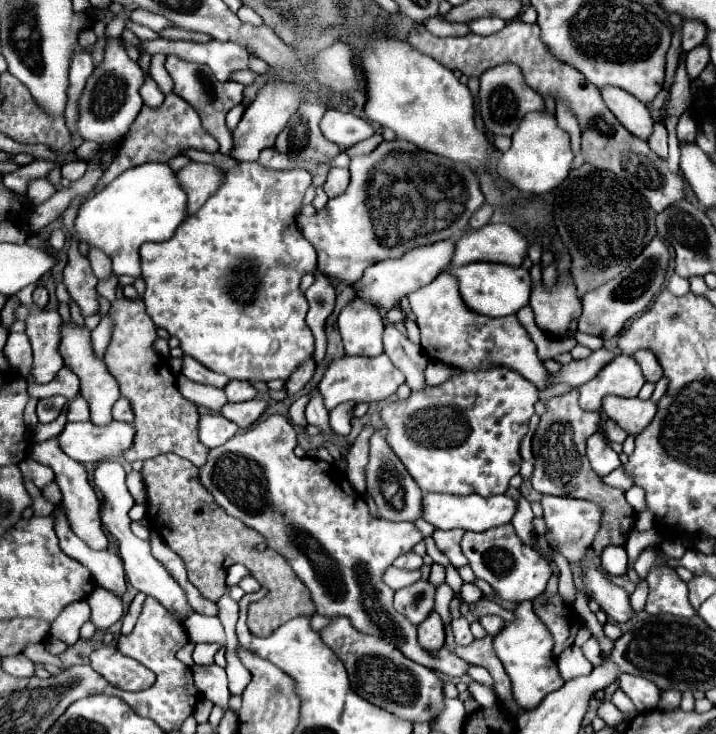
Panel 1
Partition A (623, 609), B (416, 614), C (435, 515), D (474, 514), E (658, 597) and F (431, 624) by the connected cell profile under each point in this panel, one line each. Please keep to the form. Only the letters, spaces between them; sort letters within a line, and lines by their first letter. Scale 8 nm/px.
A
B
C D
E
F

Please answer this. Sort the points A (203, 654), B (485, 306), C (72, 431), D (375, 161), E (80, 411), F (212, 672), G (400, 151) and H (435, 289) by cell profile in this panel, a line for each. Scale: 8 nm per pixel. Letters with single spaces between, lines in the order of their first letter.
A
B
C
D G
E
F
H

